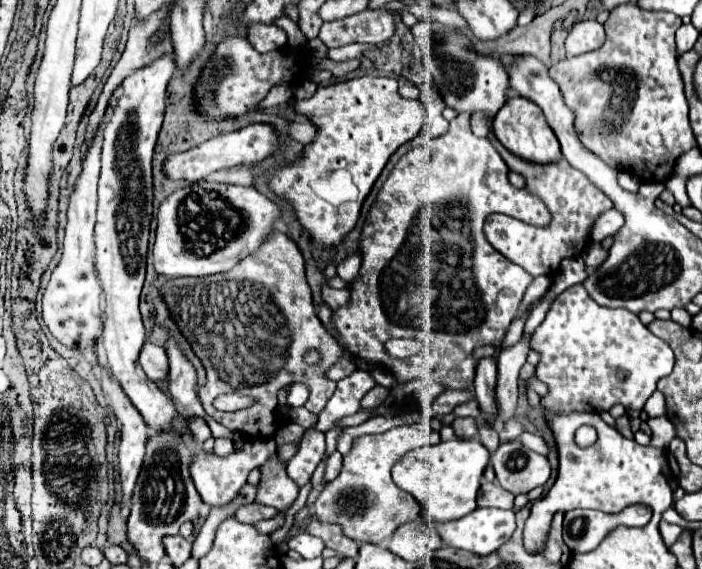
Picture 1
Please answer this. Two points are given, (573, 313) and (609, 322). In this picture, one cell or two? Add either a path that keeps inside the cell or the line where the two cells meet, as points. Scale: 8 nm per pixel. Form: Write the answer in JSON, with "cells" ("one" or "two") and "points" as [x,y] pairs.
{"cells":"one","points":[[583,323]]}

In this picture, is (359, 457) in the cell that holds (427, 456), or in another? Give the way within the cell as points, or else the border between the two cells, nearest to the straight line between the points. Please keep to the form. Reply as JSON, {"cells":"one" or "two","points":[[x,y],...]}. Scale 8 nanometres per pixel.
{"cells":"two","points":[[422,511],[421,504],[413,495],[397,487],[392,478],[392,468],[396,460],[401,459],[405,453],[416,448],[440,443],[440,440]]}

